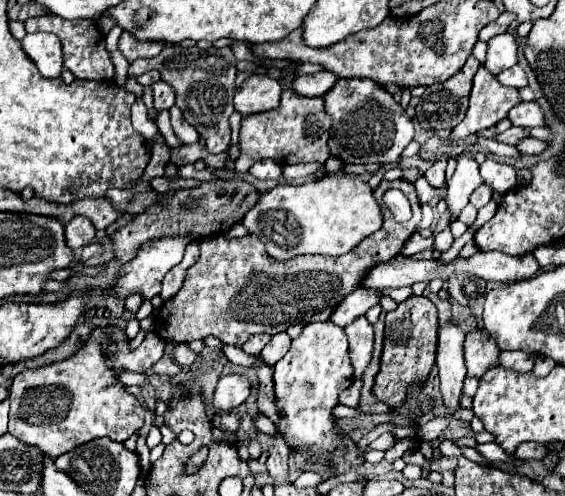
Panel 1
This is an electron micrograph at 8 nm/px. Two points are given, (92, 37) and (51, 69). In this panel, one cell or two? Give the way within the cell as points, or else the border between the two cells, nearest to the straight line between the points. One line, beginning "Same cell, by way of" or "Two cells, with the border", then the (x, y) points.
Two cells, with the border (27, 33), (51, 32), (54, 33), (57, 37), (59, 37), (63, 48), (64, 68)

